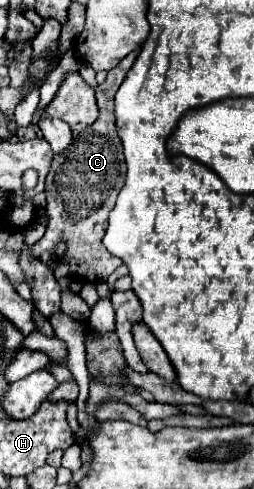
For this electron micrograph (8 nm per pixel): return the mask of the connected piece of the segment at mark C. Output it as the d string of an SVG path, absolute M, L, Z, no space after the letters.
M137 50L131 52L127 58L123 58L119 66L107 74L105 82L95 88L101 116L85 132L73 138L73 142L61 154L53 156L53 164L45 180L47 212L51 220L45 236L41 238L39 244L31 246L31 250L35 256L41 256L43 250L53 252L53 246L59 240L65 240L69 246L67 262L71 264L71 274L81 280L91 280L91 282L107 280L123 264L119 258L111 256L109 250L105 250L103 236L107 230L107 216L115 206L115 198L123 188L127 174L123 146L115 126L113 98L117 88L125 80L127 72L131 70L135 58L137 58Z

